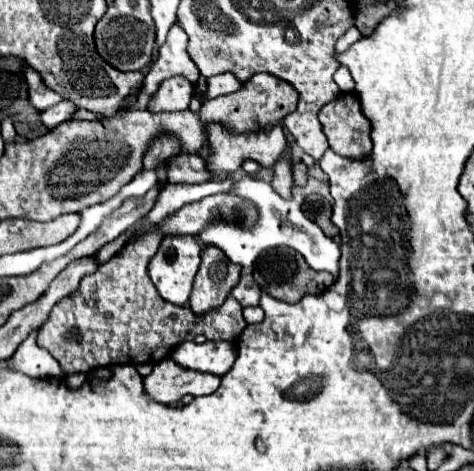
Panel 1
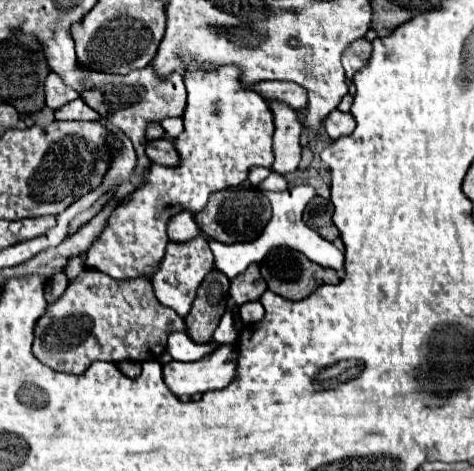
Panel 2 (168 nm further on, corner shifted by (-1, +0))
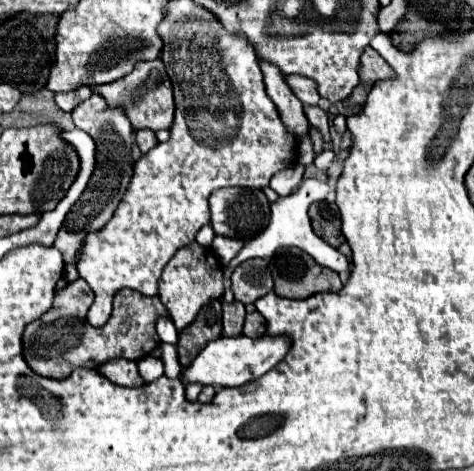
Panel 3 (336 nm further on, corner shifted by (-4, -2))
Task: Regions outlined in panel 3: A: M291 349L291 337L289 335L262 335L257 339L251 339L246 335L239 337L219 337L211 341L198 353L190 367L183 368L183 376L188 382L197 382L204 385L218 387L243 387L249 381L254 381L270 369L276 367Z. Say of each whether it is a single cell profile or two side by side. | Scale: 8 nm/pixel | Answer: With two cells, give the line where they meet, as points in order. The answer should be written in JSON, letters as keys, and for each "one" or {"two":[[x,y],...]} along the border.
{"A":"one"}

